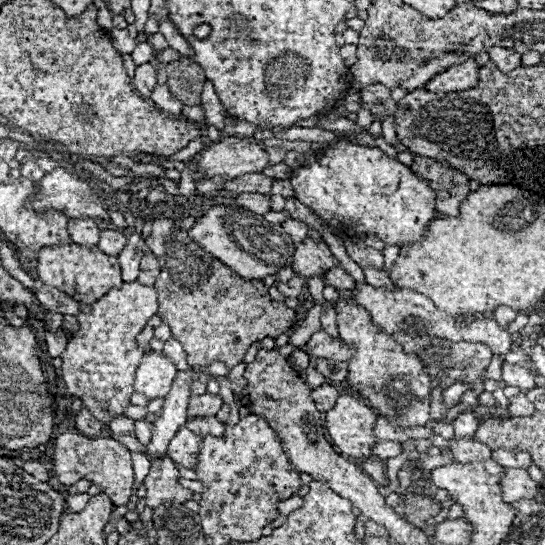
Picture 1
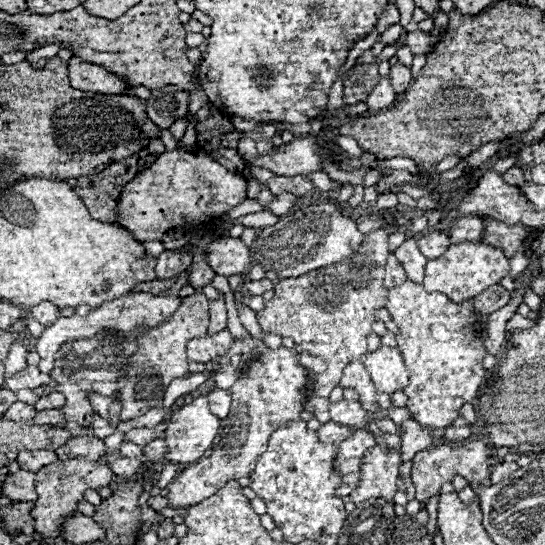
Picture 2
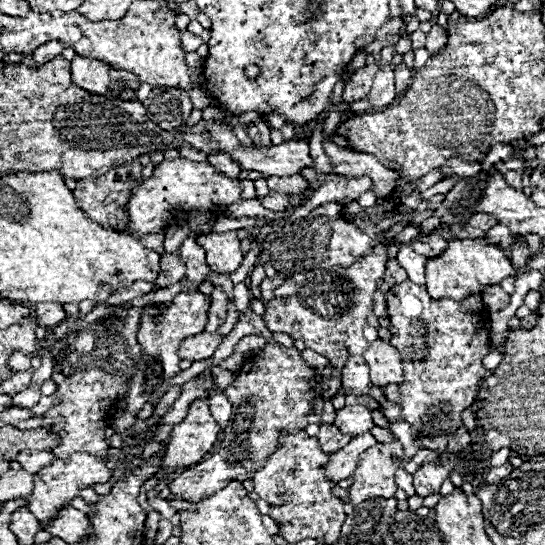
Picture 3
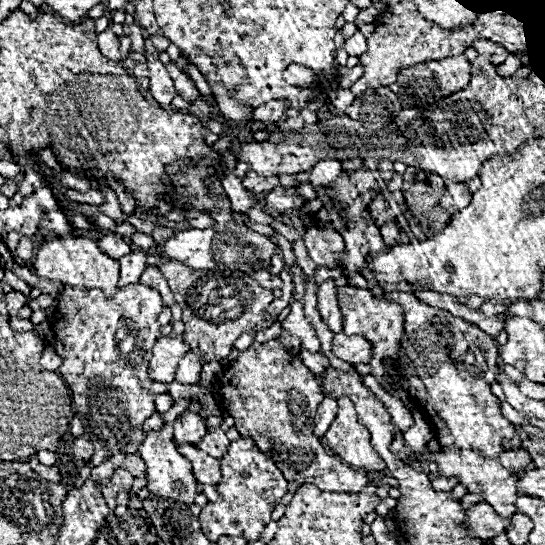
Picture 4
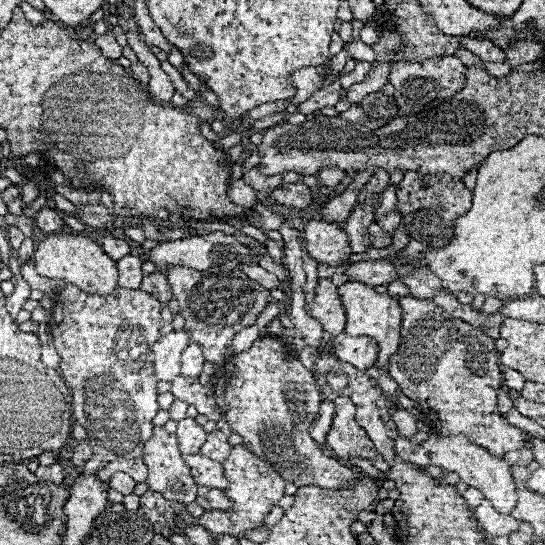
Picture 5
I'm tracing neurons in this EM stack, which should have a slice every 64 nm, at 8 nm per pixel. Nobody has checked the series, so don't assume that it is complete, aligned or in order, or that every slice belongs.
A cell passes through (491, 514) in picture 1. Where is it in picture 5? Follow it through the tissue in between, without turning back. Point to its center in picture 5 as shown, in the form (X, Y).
(489, 473)

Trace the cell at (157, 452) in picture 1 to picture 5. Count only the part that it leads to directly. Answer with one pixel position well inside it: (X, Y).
(192, 361)

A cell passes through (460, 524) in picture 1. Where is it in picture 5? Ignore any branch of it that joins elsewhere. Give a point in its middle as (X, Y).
(493, 525)

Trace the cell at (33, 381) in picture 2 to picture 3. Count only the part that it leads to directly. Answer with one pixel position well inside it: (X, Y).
(17, 384)

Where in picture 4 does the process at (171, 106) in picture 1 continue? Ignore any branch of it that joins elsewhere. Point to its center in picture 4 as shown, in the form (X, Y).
(162, 89)

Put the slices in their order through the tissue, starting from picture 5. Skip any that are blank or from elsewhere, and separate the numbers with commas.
5, 4, 3, 2, 1

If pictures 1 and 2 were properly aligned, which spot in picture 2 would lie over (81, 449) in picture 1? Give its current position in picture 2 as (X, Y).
(463, 449)

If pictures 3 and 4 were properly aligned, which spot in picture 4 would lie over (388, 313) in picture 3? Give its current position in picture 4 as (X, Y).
(156, 313)

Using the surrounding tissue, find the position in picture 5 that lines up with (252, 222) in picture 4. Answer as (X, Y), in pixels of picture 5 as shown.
(252, 222)

